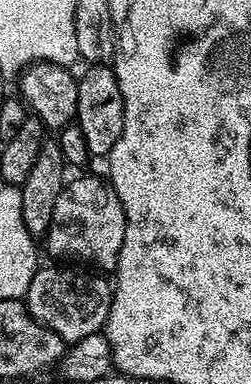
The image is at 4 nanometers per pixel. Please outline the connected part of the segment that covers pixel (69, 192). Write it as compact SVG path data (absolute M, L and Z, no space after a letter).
M103 177L100 178L76 178L64 186L54 205L53 219L50 221L46 235L48 250L56 260L72 260L68 258L81 258L84 262L93 262L101 271L111 271L116 265L119 252L116 246L122 246L124 230L120 226L120 217L124 215L122 206L116 206L118 196L112 190L111 185Z

